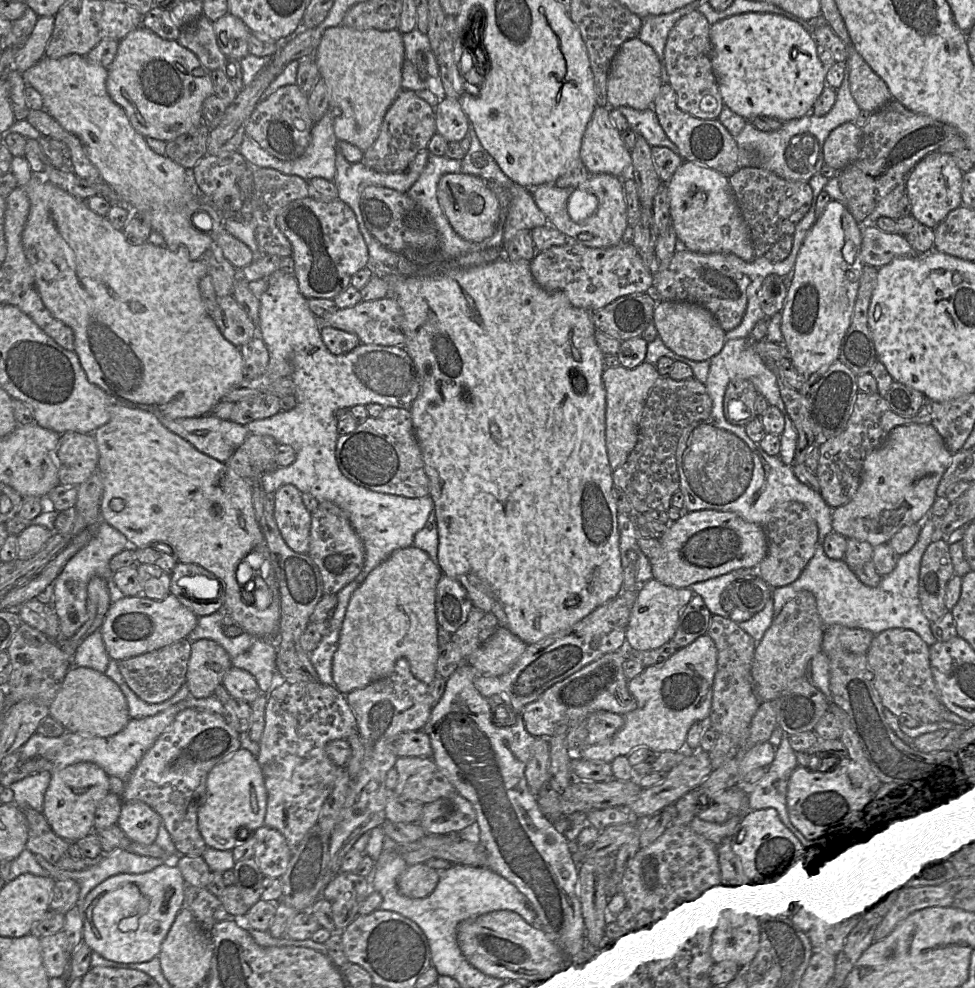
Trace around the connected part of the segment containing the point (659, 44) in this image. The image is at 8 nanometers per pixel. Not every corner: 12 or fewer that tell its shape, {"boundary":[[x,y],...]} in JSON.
{"boundary":[[693,2],[668,14],[642,18],[638,38],[650,45],[669,83],[664,59],[668,34],[679,19],[697,10]]}

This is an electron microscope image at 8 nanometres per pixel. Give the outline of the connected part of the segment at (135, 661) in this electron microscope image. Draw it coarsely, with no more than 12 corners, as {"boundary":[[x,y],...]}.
{"boundary":[[182,639],[118,661],[140,699],[174,696],[186,682],[191,643]]}

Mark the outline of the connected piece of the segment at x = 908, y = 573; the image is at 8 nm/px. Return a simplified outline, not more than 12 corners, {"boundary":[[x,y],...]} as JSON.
{"boundary":[[937,519],[876,587],[818,543],[794,582],[773,588],[774,617],[810,591],[824,627],[906,629],[937,642],[921,609],[922,556]]}

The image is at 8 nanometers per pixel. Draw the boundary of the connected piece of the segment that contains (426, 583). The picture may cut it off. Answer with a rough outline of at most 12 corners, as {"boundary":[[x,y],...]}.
{"boundary":[[422,549],[395,550],[353,592],[332,661],[342,694],[405,658],[430,685],[436,587]]}

